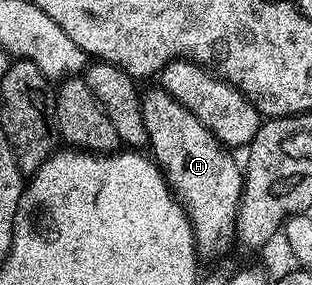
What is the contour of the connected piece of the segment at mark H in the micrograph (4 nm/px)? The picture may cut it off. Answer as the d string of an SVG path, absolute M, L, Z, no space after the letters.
M153 87L148 94L145 92L141 96L141 109L150 156L160 166L169 189L188 216L197 254L203 260L204 257L208 261L218 260L234 240L236 210L244 194L241 162L236 162L219 139L163 89Z

